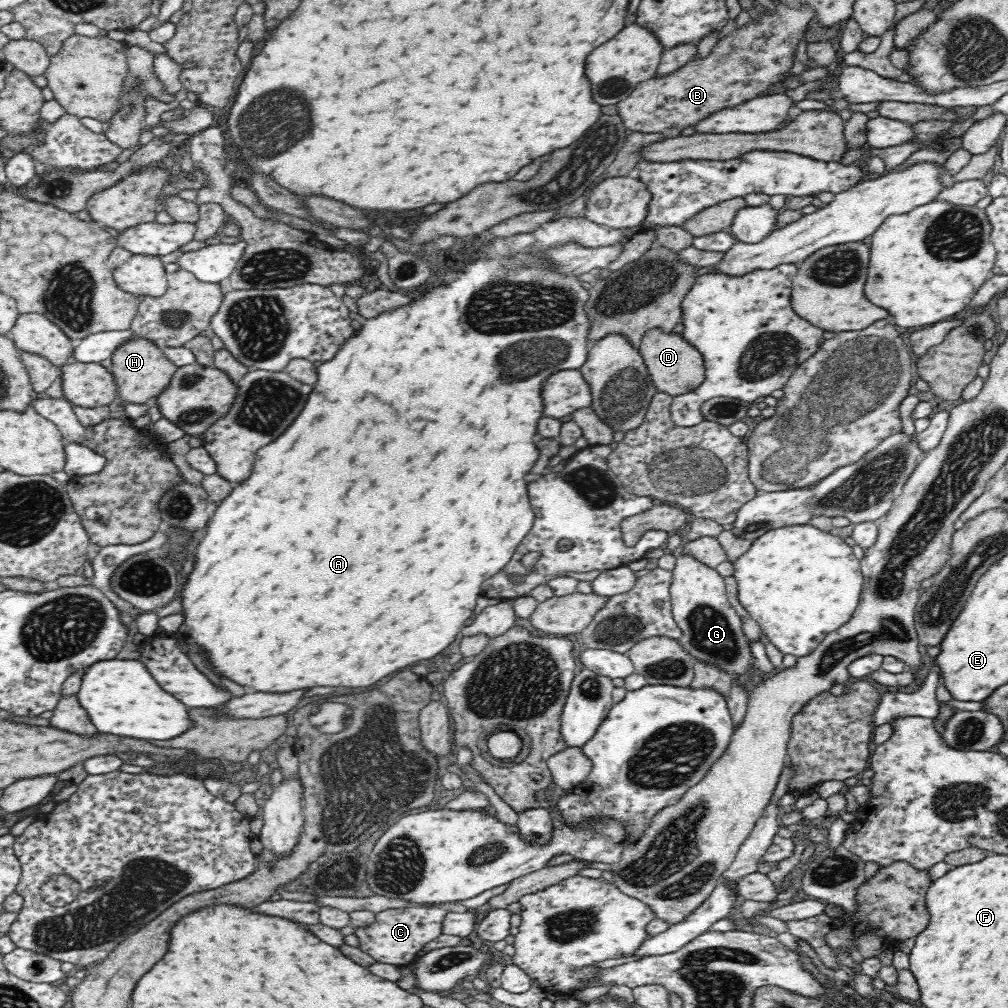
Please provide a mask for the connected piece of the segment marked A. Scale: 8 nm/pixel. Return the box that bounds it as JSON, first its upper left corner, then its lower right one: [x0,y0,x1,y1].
[177,250,592,694]

